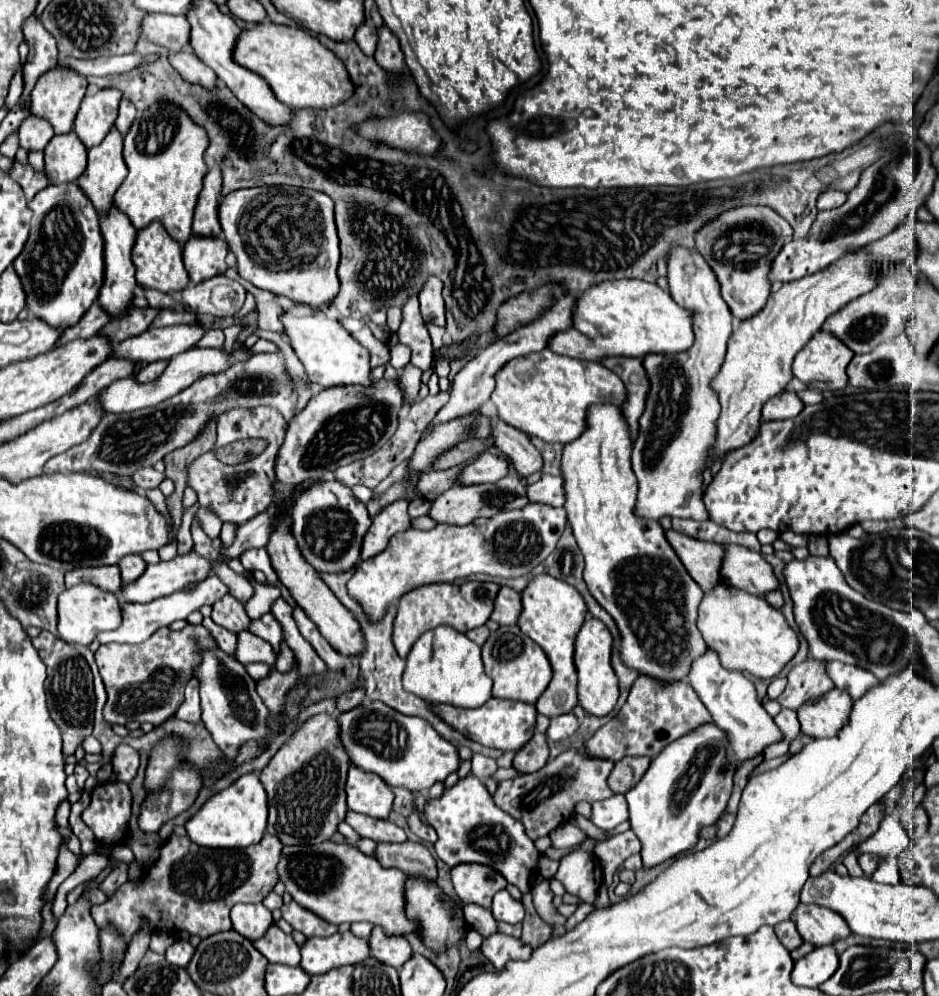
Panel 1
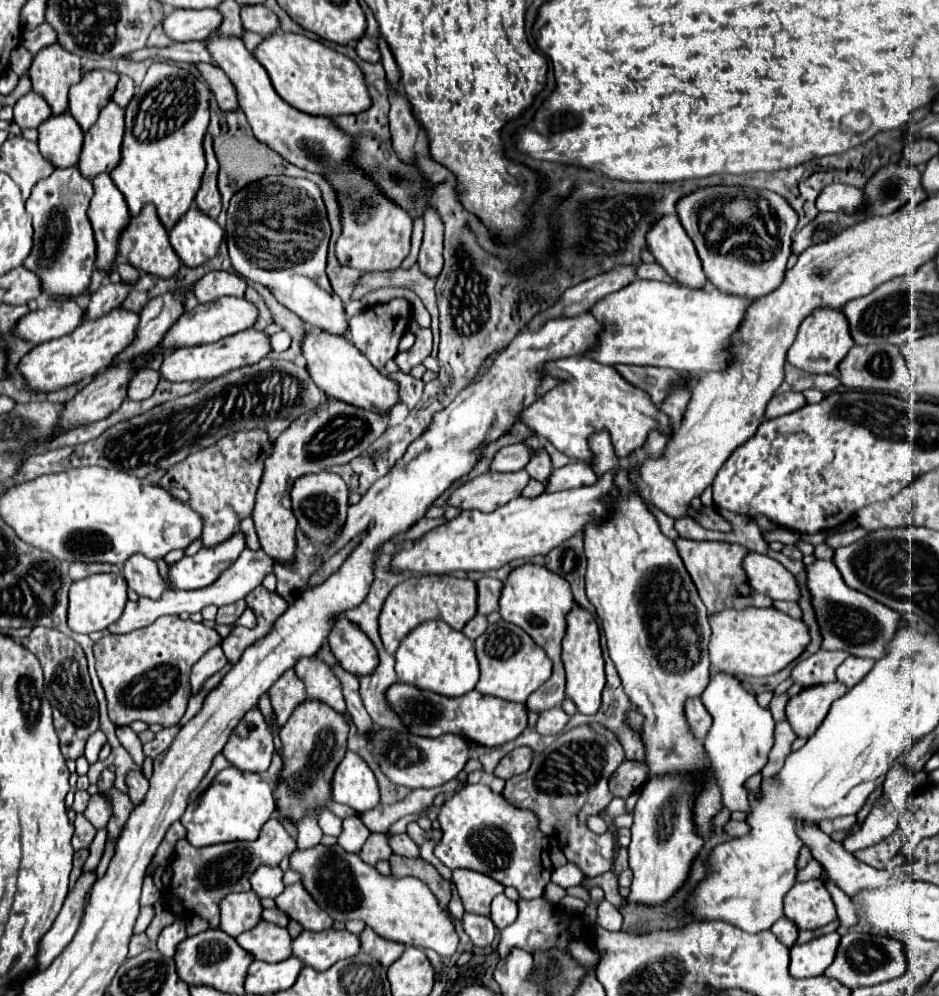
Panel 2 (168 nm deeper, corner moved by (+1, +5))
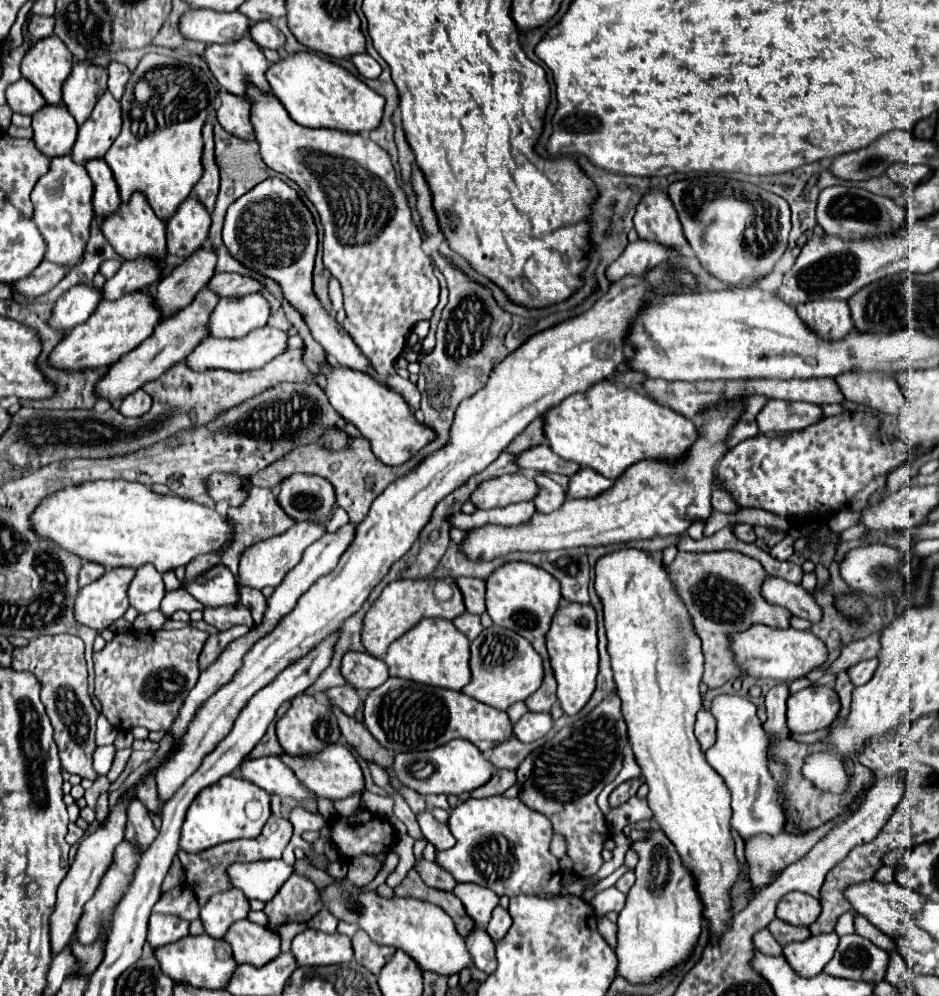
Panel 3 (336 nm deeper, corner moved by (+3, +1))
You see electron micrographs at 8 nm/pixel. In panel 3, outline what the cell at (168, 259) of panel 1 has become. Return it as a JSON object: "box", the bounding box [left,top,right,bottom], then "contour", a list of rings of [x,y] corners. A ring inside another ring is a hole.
{"box":[102,193,166,261],"contour":[[[134,193],[130,203],[120,205],[120,209],[108,217],[102,225],[102,233],[108,239],[108,243],[114,247],[114,251],[126,259],[138,259],[138,257],[148,257],[154,261],[164,261],[166,259],[166,229],[164,223],[154,215],[152,207],[144,199],[142,193]]]}

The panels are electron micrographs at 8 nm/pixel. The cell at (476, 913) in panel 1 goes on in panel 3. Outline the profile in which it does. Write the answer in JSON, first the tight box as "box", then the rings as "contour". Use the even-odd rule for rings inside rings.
{"box":[466,927,496,973],"contour":[[[474,927],[472,933],[468,933],[468,937],[466,937],[466,947],[472,955],[474,965],[480,971],[484,971],[484,973],[494,971],[494,967],[496,967],[495,944],[484,929]]]}

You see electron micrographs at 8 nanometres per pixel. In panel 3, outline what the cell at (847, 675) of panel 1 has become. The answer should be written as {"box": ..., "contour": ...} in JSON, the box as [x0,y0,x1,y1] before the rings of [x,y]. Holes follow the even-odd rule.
{"box":[848,657,878,685],"contour":[[[874,657],[874,659],[866,659],[866,661],[860,661],[854,667],[850,667],[848,677],[850,677],[852,685],[864,685],[866,681],[870,681],[870,677],[876,671],[876,665],[878,665],[878,659]]]}

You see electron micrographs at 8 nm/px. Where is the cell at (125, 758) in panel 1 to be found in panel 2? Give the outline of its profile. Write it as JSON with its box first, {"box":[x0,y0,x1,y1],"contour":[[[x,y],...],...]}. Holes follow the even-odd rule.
{"box":[126,771,148,807],"contour":[[[132,771],[126,777],[126,785],[128,785],[128,797],[134,803],[134,807],[140,805],[148,791],[148,779],[140,771]]]}

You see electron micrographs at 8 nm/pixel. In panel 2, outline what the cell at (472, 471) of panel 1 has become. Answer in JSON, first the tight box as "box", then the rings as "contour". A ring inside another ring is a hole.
{"box":[492,443,534,471],"contour":[[[516,443],[516,445],[508,445],[508,447],[502,447],[496,455],[494,455],[494,461],[492,461],[492,471],[520,471],[528,465],[528,461],[534,457],[534,449],[528,447],[528,445],[522,445],[522,443]]]}

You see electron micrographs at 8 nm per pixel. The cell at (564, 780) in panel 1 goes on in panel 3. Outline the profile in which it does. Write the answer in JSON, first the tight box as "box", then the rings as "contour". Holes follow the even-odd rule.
{"box":[518,693,628,875],"contour":[[[616,693],[608,695],[588,717],[578,719],[570,727],[570,735],[562,741],[556,739],[556,735],[546,741],[542,747],[534,749],[518,767],[518,787],[520,787],[520,801],[534,811],[540,811],[552,821],[554,833],[562,835],[566,841],[566,855],[574,861],[574,873],[576,875],[594,875],[602,867],[602,843],[610,837],[608,825],[596,805],[598,793],[604,789],[608,781],[614,781],[616,775],[622,769],[622,749],[628,743],[626,737],[626,723],[620,711],[620,699]]]}

